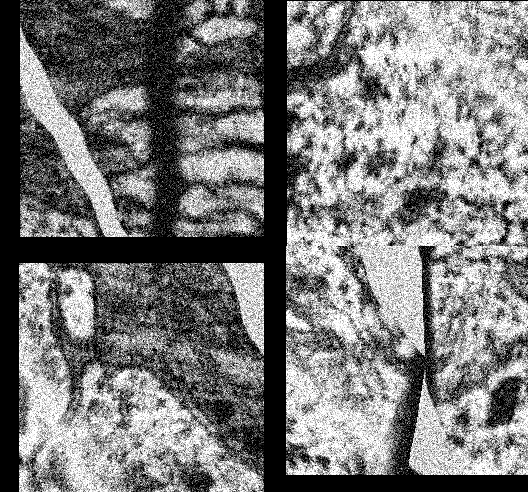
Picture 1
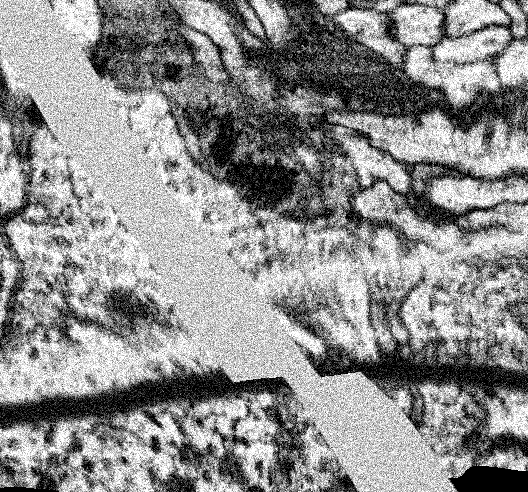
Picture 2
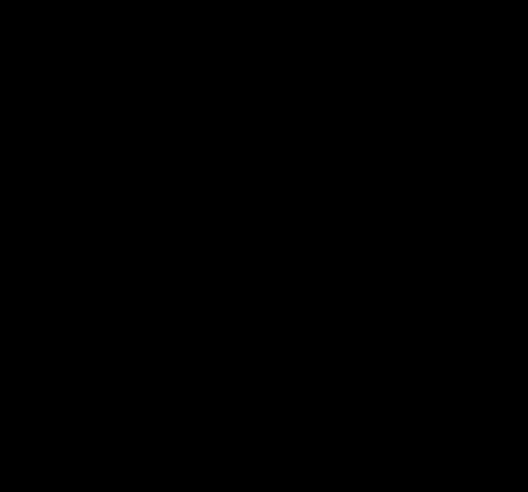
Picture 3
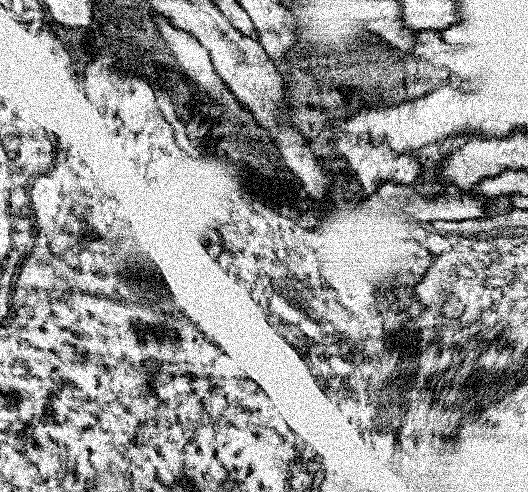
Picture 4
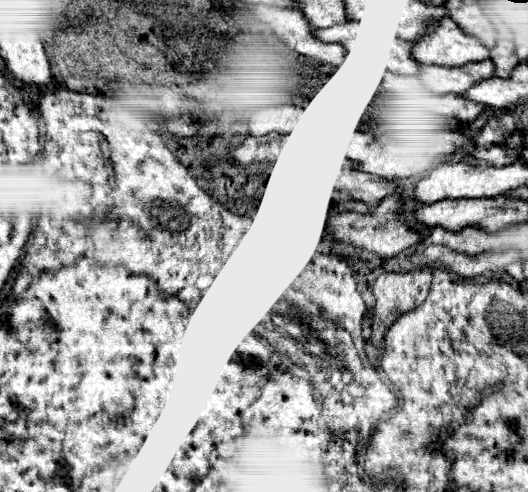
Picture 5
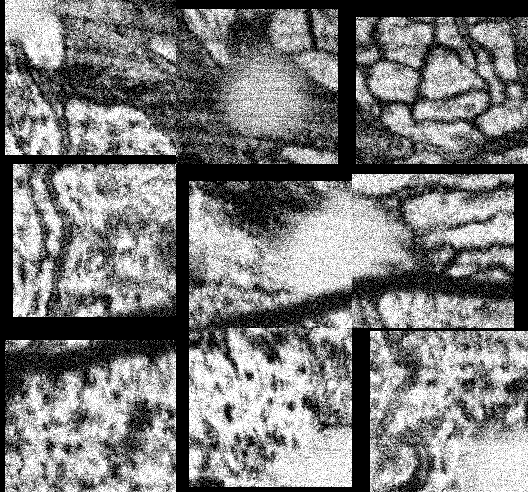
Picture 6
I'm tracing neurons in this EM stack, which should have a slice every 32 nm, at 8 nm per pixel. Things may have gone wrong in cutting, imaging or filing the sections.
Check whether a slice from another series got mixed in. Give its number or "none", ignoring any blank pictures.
none

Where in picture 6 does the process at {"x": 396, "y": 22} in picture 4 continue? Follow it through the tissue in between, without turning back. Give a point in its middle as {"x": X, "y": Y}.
{"x": 323, "y": 69}

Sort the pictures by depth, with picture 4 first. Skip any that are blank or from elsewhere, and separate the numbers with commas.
4, 2, 6, 1, 5

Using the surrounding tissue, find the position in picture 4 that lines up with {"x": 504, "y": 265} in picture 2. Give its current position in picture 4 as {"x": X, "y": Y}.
{"x": 519, "y": 242}

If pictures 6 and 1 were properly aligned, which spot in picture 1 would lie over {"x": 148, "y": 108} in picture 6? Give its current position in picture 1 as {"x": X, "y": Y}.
{"x": 158, "y": 369}

